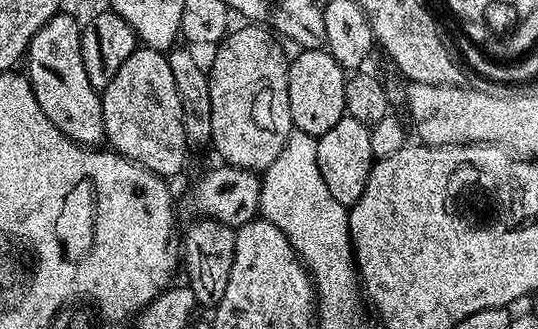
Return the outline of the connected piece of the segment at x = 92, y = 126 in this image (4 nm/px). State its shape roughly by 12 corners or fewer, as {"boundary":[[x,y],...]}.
{"boundary":[[80,30],[31,37],[27,78],[47,121],[83,147],[106,142]]}

